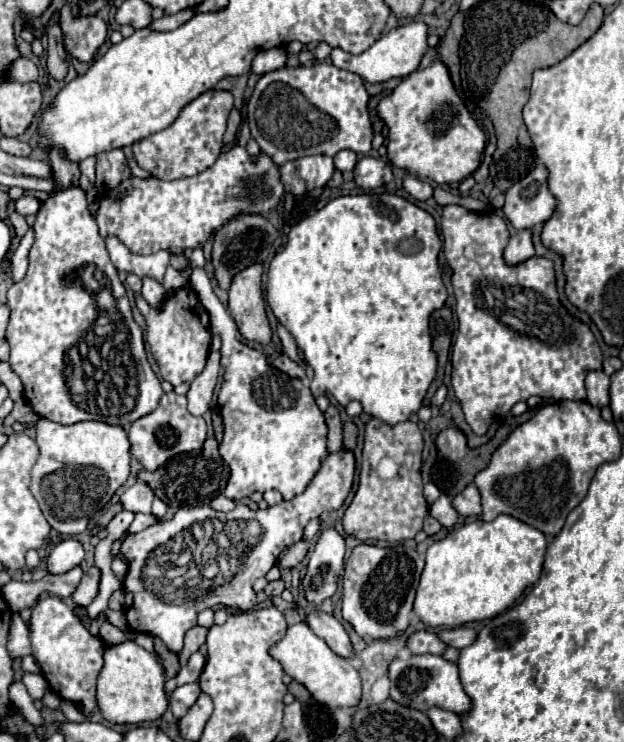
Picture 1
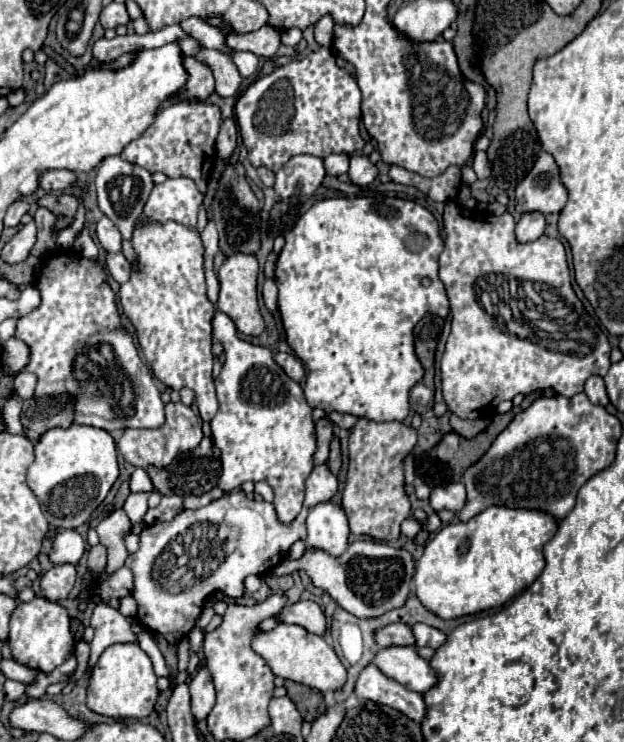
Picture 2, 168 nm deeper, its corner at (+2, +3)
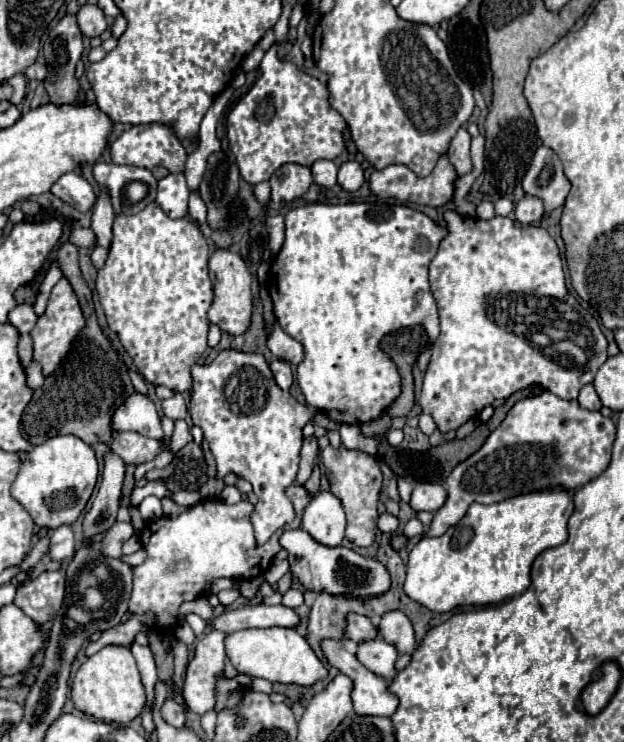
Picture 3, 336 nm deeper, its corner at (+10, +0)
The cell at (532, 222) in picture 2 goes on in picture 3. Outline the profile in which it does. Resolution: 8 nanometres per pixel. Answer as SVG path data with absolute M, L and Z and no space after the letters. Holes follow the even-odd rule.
M524 196L518 204L516 204L516 220L522 226L530 226L532 222L538 222L544 216L544 208L542 208L542 200L534 198L534 196Z

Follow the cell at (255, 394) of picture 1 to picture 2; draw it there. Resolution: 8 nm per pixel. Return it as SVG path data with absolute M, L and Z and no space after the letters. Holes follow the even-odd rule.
M216 313L214 339L224 345L224 365L216 377L220 409L214 415L212 441L222 451L222 475L218 487L238 489L244 481L266 481L274 489L274 509L278 521L288 525L302 509L304 481L312 473L316 435L312 409L306 405L302 387L286 377L266 347L252 345L236 337L236 329L224 313Z

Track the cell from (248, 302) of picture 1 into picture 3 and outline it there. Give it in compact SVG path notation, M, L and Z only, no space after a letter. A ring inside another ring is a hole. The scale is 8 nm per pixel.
M216 250L208 262L208 270L210 270L210 280L214 284L214 302L208 310L210 322L220 326L220 330L228 334L244 334L250 326L250 314L252 314L252 294L250 294L252 274L248 272L240 254L232 250Z

